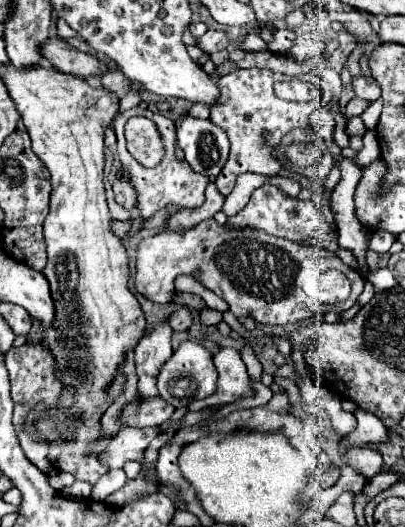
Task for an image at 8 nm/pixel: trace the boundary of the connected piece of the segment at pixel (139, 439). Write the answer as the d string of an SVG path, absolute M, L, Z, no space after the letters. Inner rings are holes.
M123 427L117 435L109 439L109 445L105 447L105 451L99 453L99 459L107 467L123 467L123 463L129 459L143 463L143 451L149 447L151 439L157 433L159 433L157 427L149 427L149 429Z

